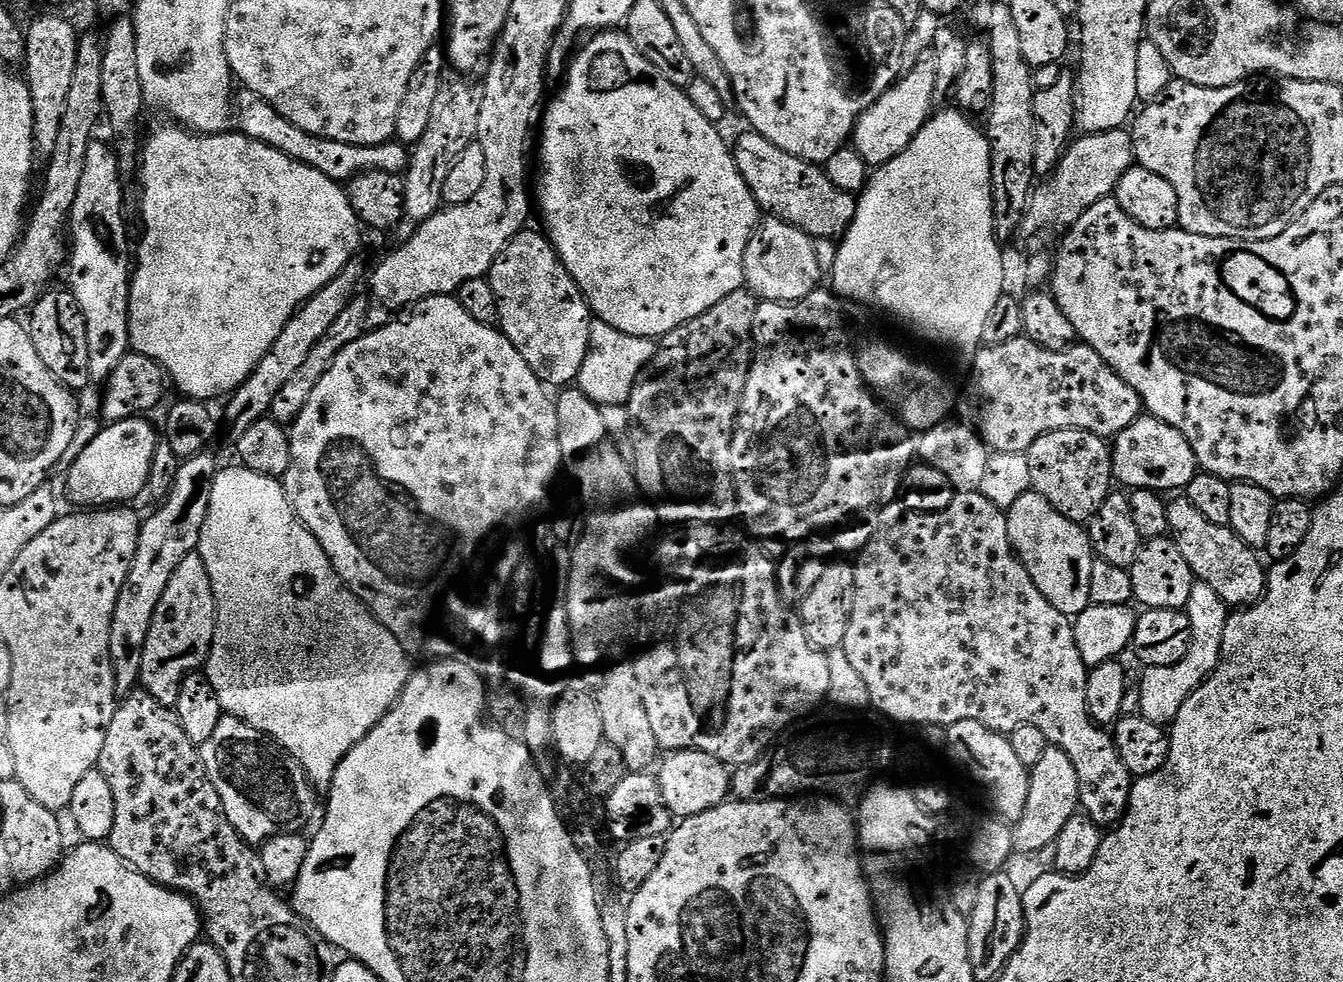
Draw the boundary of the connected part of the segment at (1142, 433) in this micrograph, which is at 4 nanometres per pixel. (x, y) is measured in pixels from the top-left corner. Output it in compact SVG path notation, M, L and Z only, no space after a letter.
M1151 414L1141 415L1114 438L1112 472L1117 483L1130 490L1150 489L1159 493L1184 490L1200 471L1193 447L1181 431Z

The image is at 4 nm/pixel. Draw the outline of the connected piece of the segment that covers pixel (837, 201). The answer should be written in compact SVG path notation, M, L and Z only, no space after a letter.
M751 130L745 132L745 136L734 144L734 155L738 170L750 186L757 205L775 219L790 222L813 238L843 237L856 217L857 197L830 182L821 165L786 154L786 150L774 146L774 142L762 134Z

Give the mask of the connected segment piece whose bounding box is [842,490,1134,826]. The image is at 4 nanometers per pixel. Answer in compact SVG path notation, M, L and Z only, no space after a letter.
M979 490L960 492L954 498L954 502L950 502L950 506L941 512L915 512L906 507L903 502L897 502L892 507L884 509L875 538L872 539L872 543L863 548L858 559L860 562L856 562L854 566L856 602L850 618L850 626L846 630L842 651L846 654L846 658L850 658L854 670L858 670L858 674L865 679L866 688L870 690L872 699L871 707L889 721L897 720L900 724L951 726L958 722L977 720L990 730L1005 734L1018 730L1018 726L1023 724L1038 726L1048 736L1049 745L1060 748L1074 762L1080 783L1080 808L1083 815L1094 818L1094 822L1101 826L1119 824L1131 800L1133 774L1116 749L1113 733L1092 719L1086 692L1090 669L1086 662L1082 662L1073 621L1066 614L1062 614L1062 610L1055 608L1046 598L1046 594L1042 594L1042 590L1038 590L1034 578L1028 572L1028 567L1016 555L1016 549L1013 548L1012 540L1008 537L1008 518L1005 509L990 502L990 498L983 496Z

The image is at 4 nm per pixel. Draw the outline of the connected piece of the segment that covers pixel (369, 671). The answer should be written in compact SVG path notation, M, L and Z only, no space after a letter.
M243 466L235 467L221 467L217 471L212 491L212 511L206 514L198 549L206 566L206 574L212 583L212 592L216 595L216 637L212 643L212 653L208 655L206 675L210 686L214 686L214 691L218 694L218 702L222 702L225 714L238 718L254 726L254 730L272 737L304 767L308 779L317 789L327 790L332 786L332 779L342 758L346 758L352 747L362 742L362 738L366 738L366 734L370 734L370 730L374 730L374 726L378 726L378 722L382 722L385 714L396 705L396 699L412 677L414 664L411 664L413 661L410 653L400 645L398 638L394 638L394 634L390 634L390 630L386 630L386 626L382 626L382 622L340 581L330 558L326 558L326 550L322 550L318 538L310 534L310 530L297 518L296 512L290 506L283 483L277 477L258 474Z

